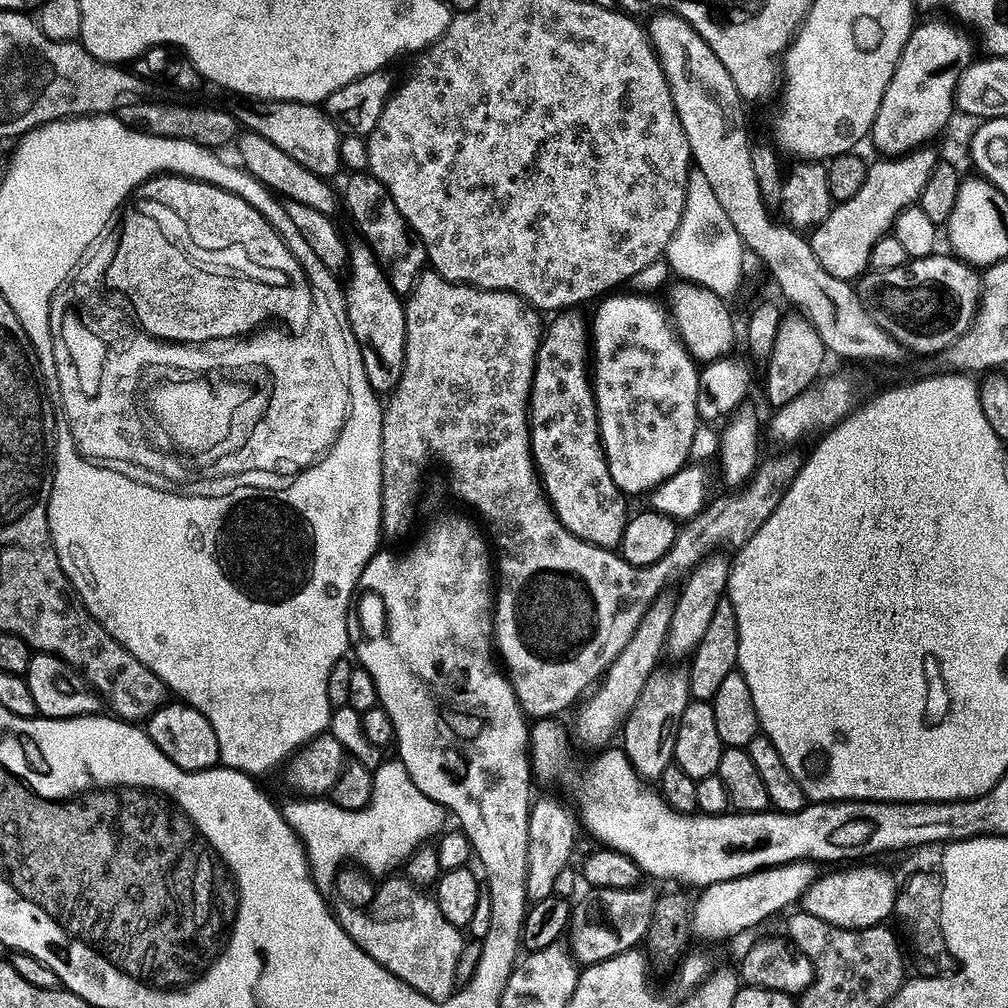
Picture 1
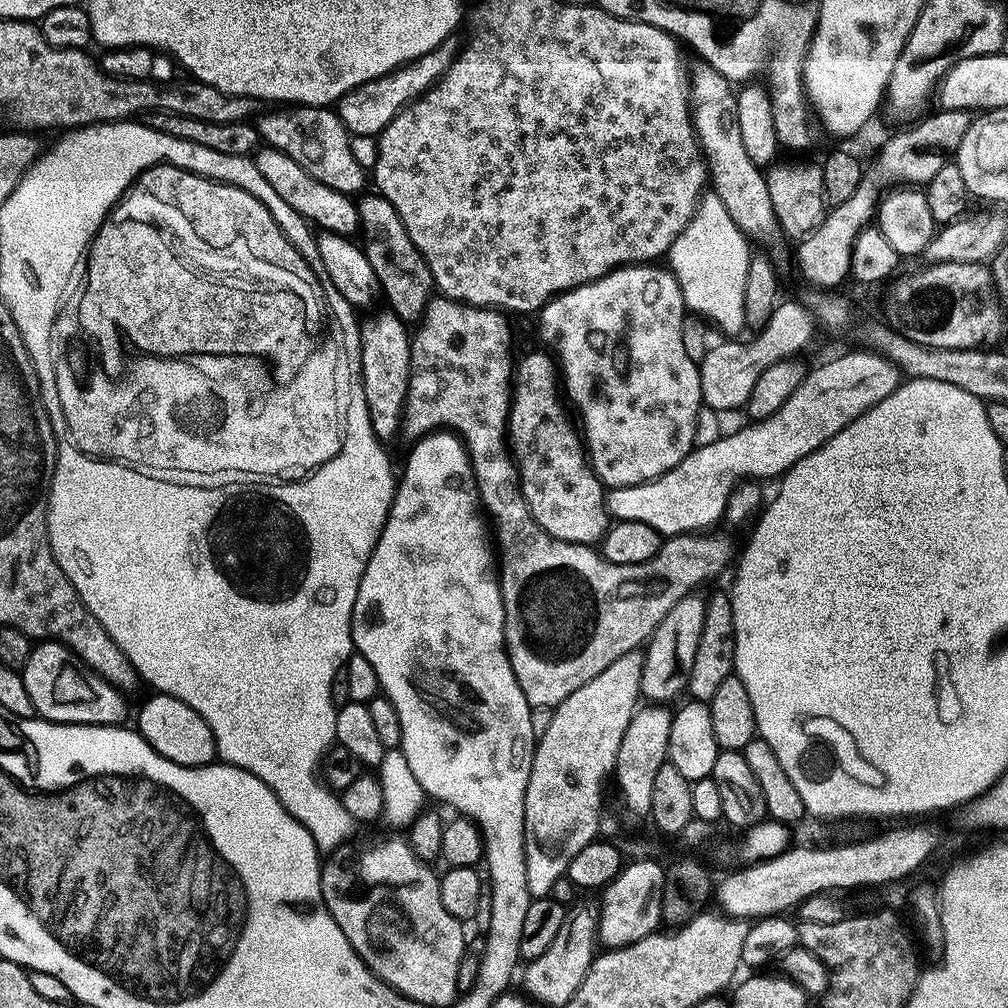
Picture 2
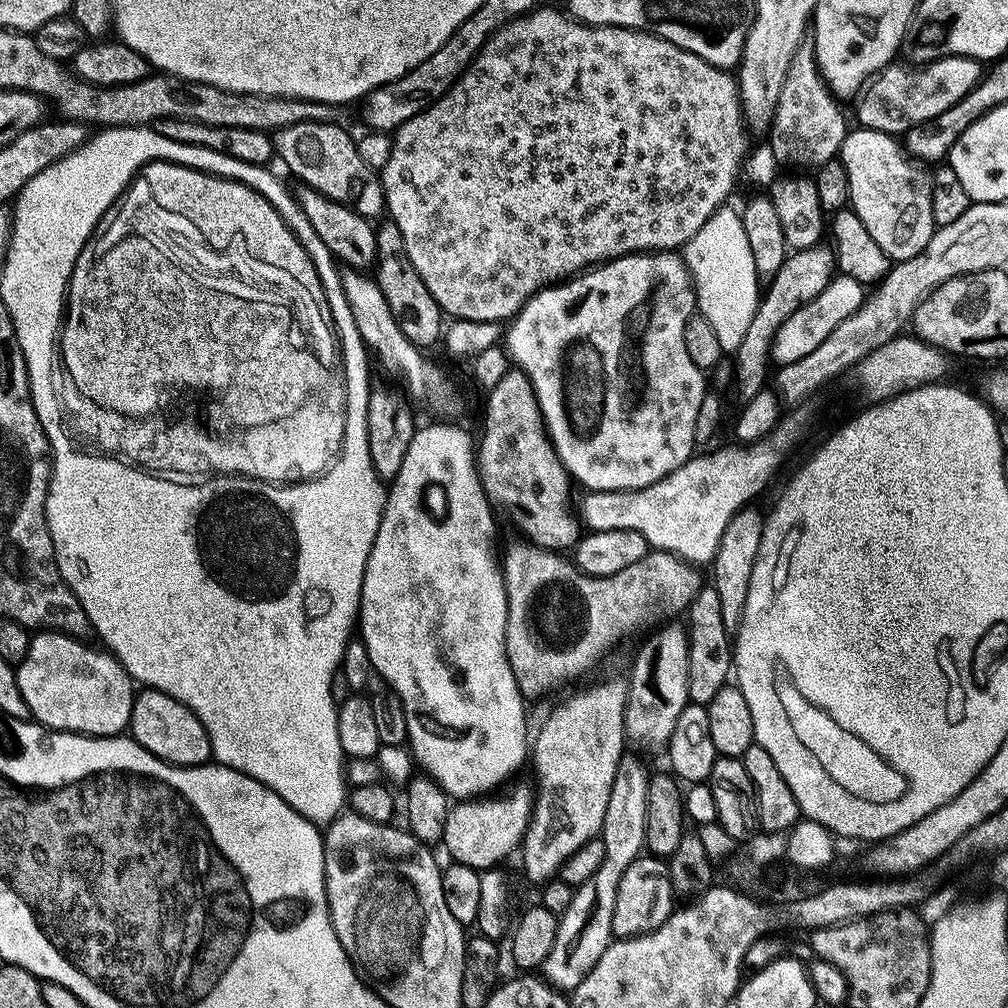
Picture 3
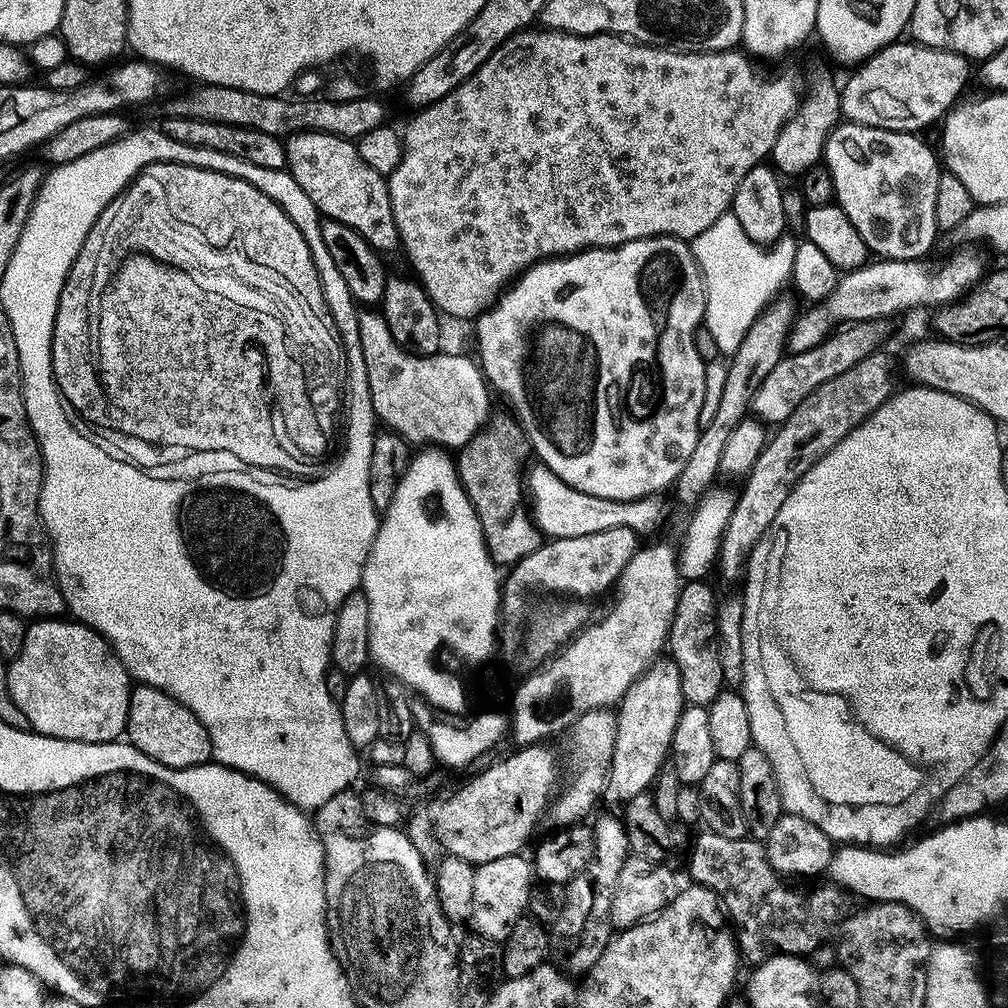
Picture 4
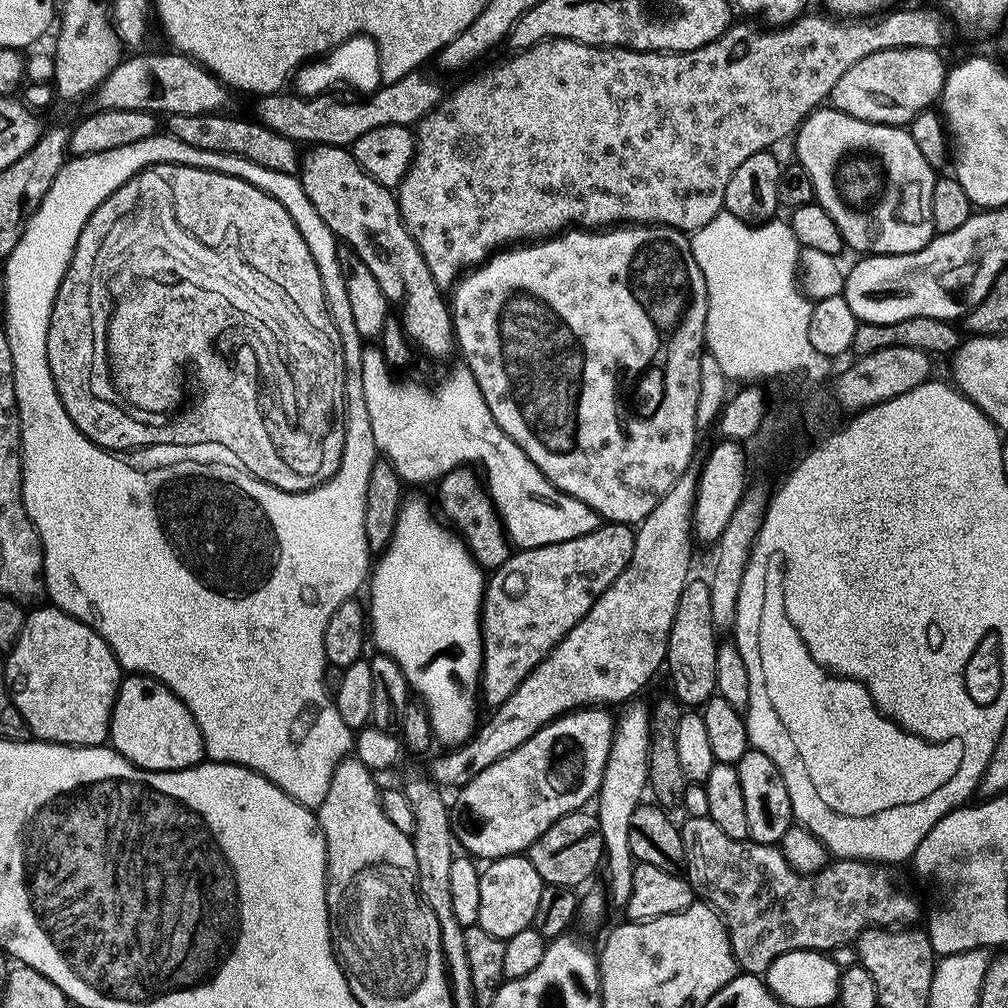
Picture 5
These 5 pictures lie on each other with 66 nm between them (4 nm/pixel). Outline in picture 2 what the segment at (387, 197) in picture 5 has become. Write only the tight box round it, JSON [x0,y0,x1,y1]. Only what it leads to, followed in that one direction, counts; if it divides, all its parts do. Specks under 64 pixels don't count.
[258,106,366,197]

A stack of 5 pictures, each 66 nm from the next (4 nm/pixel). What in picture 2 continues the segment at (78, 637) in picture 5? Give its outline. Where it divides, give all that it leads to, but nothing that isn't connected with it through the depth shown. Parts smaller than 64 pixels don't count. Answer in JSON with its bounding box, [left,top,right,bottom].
[22,642,128,728]

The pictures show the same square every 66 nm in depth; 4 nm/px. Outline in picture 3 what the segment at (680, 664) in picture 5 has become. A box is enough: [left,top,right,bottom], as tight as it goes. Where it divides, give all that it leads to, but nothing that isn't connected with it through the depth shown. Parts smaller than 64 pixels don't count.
[687,586,734,706]

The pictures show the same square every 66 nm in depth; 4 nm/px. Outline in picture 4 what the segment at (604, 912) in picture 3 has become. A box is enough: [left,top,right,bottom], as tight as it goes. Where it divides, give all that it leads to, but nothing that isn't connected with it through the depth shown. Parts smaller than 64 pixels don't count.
[564,816,632,976]

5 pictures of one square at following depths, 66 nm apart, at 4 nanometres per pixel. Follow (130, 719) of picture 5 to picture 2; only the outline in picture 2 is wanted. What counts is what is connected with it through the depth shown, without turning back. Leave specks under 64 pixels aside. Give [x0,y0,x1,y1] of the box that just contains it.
[138,694,218,768]

